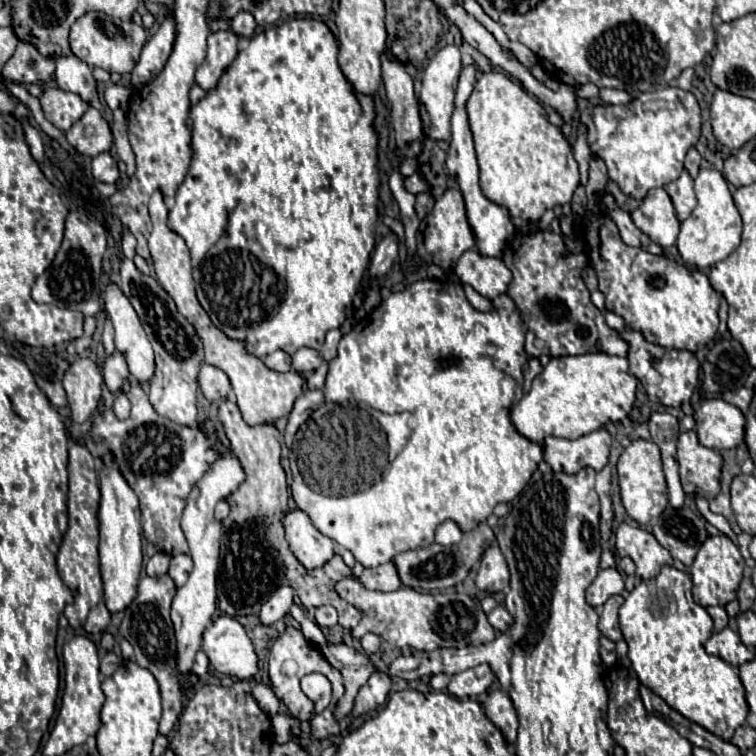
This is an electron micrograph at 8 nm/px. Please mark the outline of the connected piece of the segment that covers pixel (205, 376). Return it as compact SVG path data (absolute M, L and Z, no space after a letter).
M206 363L202 365L198 383L200 383L202 395L208 401L222 401L230 393L230 379L228 379L228 375L222 369L214 367L214 365L206 365Z

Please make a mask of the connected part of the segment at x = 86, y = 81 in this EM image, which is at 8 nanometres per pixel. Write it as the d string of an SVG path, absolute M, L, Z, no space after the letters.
M76 55L56 57L54 79L62 91L76 93L86 103L90 103L96 93L96 79L92 77L92 69Z

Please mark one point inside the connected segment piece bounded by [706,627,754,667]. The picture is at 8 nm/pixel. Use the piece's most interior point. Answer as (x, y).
(726, 644)

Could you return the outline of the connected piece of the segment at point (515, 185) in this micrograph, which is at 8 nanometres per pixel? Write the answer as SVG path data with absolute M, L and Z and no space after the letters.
M498 71L480 73L474 83L474 91L466 101L466 113L470 131L474 135L474 147L480 167L480 189L490 201L506 207L514 221L538 221L554 205L570 203L572 193L580 183L578 163L574 159L570 143L566 141L562 131L548 121L542 103L528 95L522 85L514 83L508 75Z

